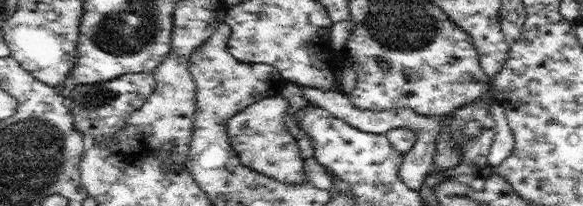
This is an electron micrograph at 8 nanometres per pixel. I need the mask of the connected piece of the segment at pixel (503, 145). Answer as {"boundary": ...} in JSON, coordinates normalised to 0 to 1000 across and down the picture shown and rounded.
{"boundary":[[[854,495],[840,505],[840,553],[847,573],[851,631],[854,631],[854,670],[847,670],[840,738],[837,738],[837,796],[844,816],[854,816],[882,728],[882,650],[871,621],[871,583],[868,583],[868,544]]]}

